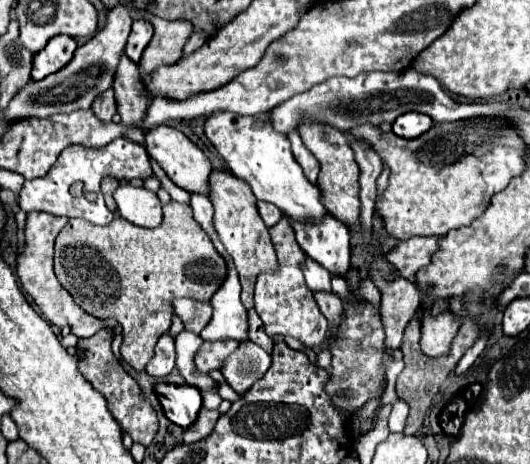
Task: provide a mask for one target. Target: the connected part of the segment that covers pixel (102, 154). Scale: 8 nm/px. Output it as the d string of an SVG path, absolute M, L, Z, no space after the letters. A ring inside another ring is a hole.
M117 138L113 140L109 146L99 148L99 150L83 150L81 146L69 146L59 160L55 162L55 166L47 172L45 178L35 178L35 180L25 180L21 192L19 192L19 206L25 212L49 212L55 216L67 216L67 218L85 218L93 224L105 226L113 220L113 214L107 210L103 194L101 194L101 180L105 176L113 176L117 180L131 180L131 178L149 178L151 172L151 164L149 164L149 156L147 150L131 140L125 138ZM73 182L83 182L83 190L85 192L95 192L97 200L89 202L87 198L73 198L69 194L69 186Z

